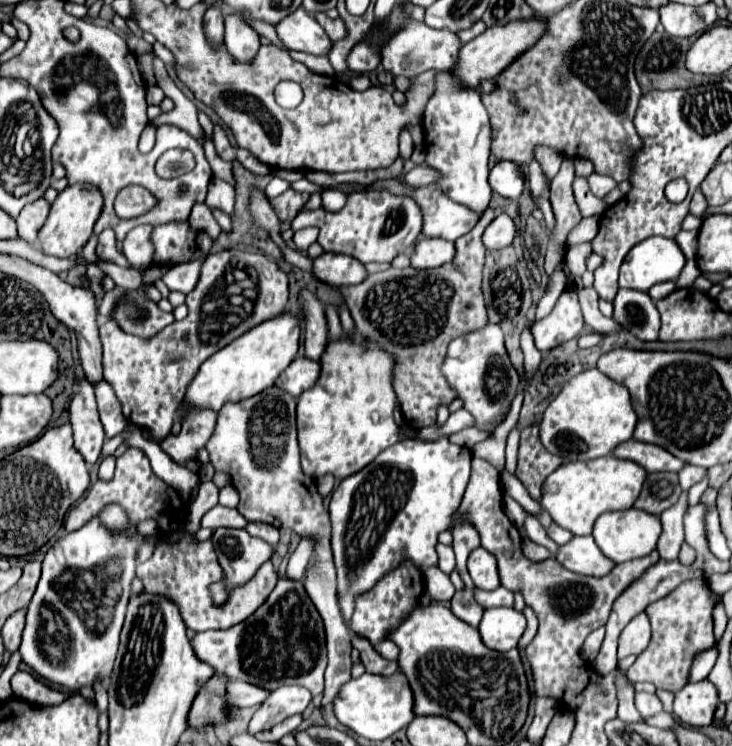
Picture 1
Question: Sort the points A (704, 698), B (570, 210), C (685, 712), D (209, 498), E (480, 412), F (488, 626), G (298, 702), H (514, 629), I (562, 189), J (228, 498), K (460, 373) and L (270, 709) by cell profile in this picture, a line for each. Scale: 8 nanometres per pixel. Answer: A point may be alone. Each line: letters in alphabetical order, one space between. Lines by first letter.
A C
B I
D
E K
F H
G L
J

